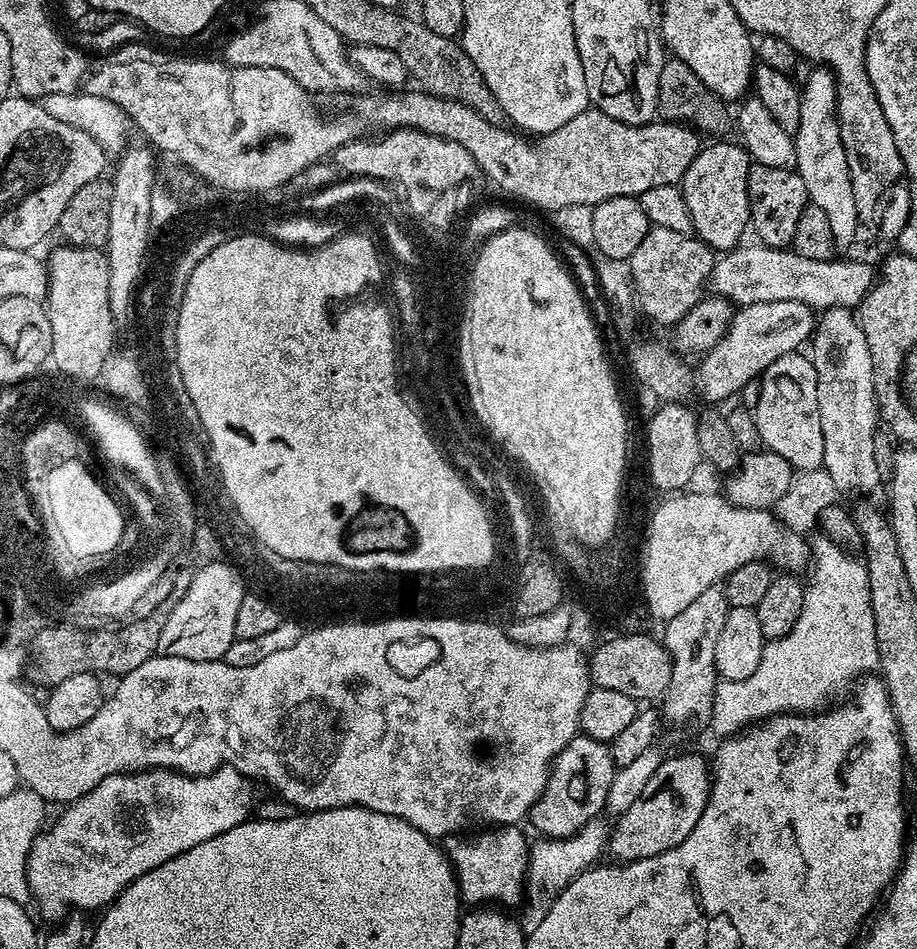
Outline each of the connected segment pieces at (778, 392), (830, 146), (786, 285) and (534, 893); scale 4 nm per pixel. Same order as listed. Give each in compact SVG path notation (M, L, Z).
M799 351L787 352L782 358L770 362L770 366L759 377L760 393L756 396L754 415L760 435L761 445L767 451L778 454L790 462L797 473L814 471L824 466L824 443L822 442L822 422L818 418L818 378L811 359Z
M816 66L811 69L808 81L802 84L800 93L800 121L798 130L794 133L797 150L797 160L794 171L806 184L806 194L811 204L818 206L830 221L830 231L834 233L837 249L844 250L856 240L856 231L861 231L862 225L858 218L858 206L854 206L854 186L850 182L850 166L846 166L846 150L842 146L842 134L836 117L836 78L829 69Z
M753 242L749 248L737 246L731 252L723 253L720 261L713 263L710 268L711 291L725 300L731 300L733 305L743 306L745 304L757 304L758 302L782 302L793 300L807 304L813 310L826 308L850 308L855 309L863 302L864 297L874 283L874 268L863 264L860 260L815 260L814 258L802 258L794 250L785 248L770 248L761 242Z
M597 818L586 822L573 836L566 836L563 840L540 838L531 845L528 854L528 874L526 877L526 903L523 905L522 924L532 924L535 928L546 918L553 900L559 892L580 872L593 867L600 855L605 855L610 835L609 825L603 824L603 819Z

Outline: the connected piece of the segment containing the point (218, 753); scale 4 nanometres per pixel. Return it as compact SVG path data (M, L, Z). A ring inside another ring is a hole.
M388 621L388 624L376 624L371 627L342 627L325 629L322 626L316 626L316 629L305 631L294 646L286 650L278 650L262 662L254 666L230 666L223 659L214 661L191 661L186 657L168 657L162 655L151 656L142 666L137 666L135 670L130 670L119 677L117 686L113 692L105 699L104 705L78 730L69 732L55 732L50 726L48 720L38 720L36 726L30 726L30 744L26 746L12 746L14 758L11 761L17 766L19 779L23 781L28 788L36 791L44 801L59 806L67 806L73 800L82 798L102 778L110 778L119 772L139 772L149 768L171 768L174 772L185 772L187 776L205 776L215 772L217 768L231 766L240 771L243 776L251 778L253 781L265 780L272 788L280 791L280 796L288 804L293 804L293 809L307 810L309 812L319 812L321 808L341 808L342 806L358 806L359 808L369 808L378 810L380 814L390 814L396 818L402 818L410 822L418 830L422 830L427 836L433 838L447 838L453 834L464 830L471 820L481 820L484 826L516 826L521 822L520 819L527 817L532 811L534 802L542 794L542 790L548 781L548 771L552 769L552 763L556 756L565 746L578 734L580 726L580 715L582 706L586 702L588 693L593 687L593 682L589 676L589 657L583 656L578 649L572 645L572 642L565 642L555 646L530 646L527 654L532 656L532 668L516 668L516 672L522 674L512 674L512 678L519 678L518 686L510 686L510 690L518 692L506 692L500 690L498 694L502 698L490 698L490 704L480 704L478 700L464 700L462 690L450 692L450 684L438 684L444 682L440 676L423 676L411 679L411 681L401 679L400 668L398 668L398 658L400 658L400 646L412 642L420 636L420 632L438 636L436 630L442 630L442 626L435 623L420 623L417 621ZM318 690L328 692L328 700L324 694Z

